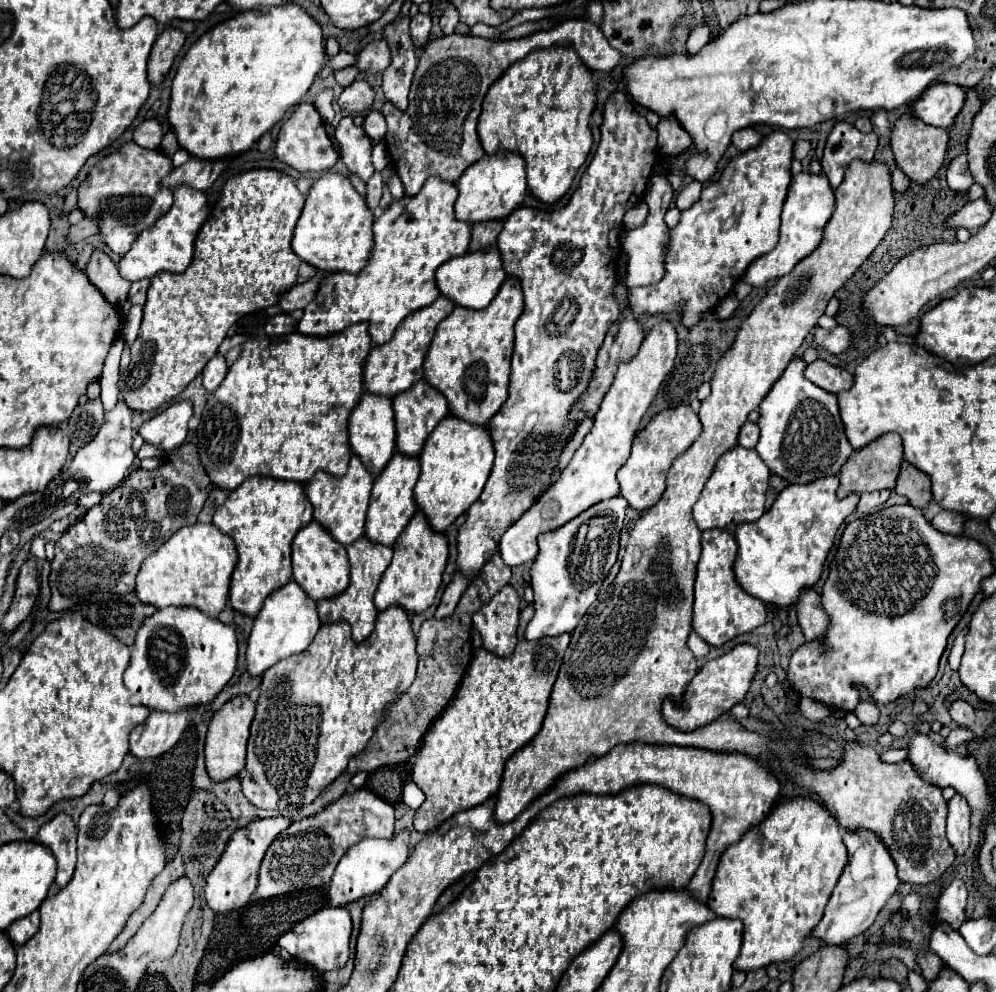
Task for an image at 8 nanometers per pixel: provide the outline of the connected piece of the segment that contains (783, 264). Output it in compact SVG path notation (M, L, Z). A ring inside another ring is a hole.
M814 173L794 175L790 189L788 189L786 203L784 203L784 211L782 211L780 241L770 253L752 261L752 265L748 267L742 281L750 283L754 287L766 285L772 279L786 275L798 261L808 257L812 253L812 249L816 249L822 243L822 233L824 233L828 219L834 213L834 205L836 205L836 197L834 197L834 189L830 187L828 177L824 177L822 173L820 175L814 175Z

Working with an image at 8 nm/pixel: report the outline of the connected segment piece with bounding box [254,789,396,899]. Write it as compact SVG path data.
M356 789L354 793L346 793L336 803L322 809L318 815L292 823L284 833L274 839L260 865L260 879L254 897L264 899L292 893L294 889L328 885L322 881L330 881L340 857L350 845L362 841L364 837L388 839L394 835L394 823L394 807L390 803L384 803L368 789Z

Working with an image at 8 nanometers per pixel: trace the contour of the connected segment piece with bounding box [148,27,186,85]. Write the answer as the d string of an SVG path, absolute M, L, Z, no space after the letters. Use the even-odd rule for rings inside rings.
M174 27L164 29L156 37L156 43L152 47L150 61L148 61L148 79L152 85L160 85L164 81L164 77L168 75L176 55L180 53L180 49L184 45L184 41L186 41L186 35Z

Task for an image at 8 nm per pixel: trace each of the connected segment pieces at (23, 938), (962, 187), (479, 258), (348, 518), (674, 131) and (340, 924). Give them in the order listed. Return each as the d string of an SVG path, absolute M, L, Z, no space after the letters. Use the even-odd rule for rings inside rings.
M36 911L36 913L30 913L28 917L24 917L24 921L16 921L16 925L12 925L12 929L6 931L6 935L10 937L10 941L16 947L20 947L38 931L38 925L40 925L40 915Z
M958 155L950 165L948 165L948 187L954 189L954 191L968 191L974 183L974 177L968 169L968 161L966 161L966 155Z
M484 249L484 253L468 253L464 257L454 257L440 265L436 271L436 285L440 289L440 295L454 301L458 307L480 311L490 305L490 301L496 297L500 285L504 283L506 273L502 267L500 253L496 249Z
M352 457L344 477L332 477L324 471L318 471L312 477L312 481L306 485L306 497L314 507L314 521L322 525L340 545L348 547L364 535L364 521L366 521L372 483L374 477L368 475L362 461L356 461L356 457Z
M660 119L658 123L658 149L666 157L678 157L692 145L690 135L676 123L676 119Z
M326 907L318 913L306 917L296 923L284 937L280 937L278 945L286 949L294 959L312 965L318 973L326 973L332 969L340 969L346 965L350 957L350 933L352 933L352 917L346 907Z

